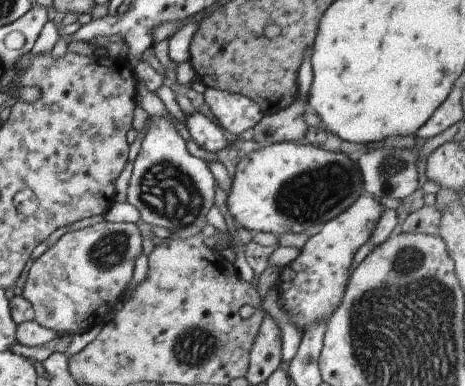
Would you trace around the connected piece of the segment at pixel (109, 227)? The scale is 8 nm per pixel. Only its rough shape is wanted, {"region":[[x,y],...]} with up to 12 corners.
{"region":[[134,223],[62,235],[22,298],[56,336],[103,326],[142,252]]}

